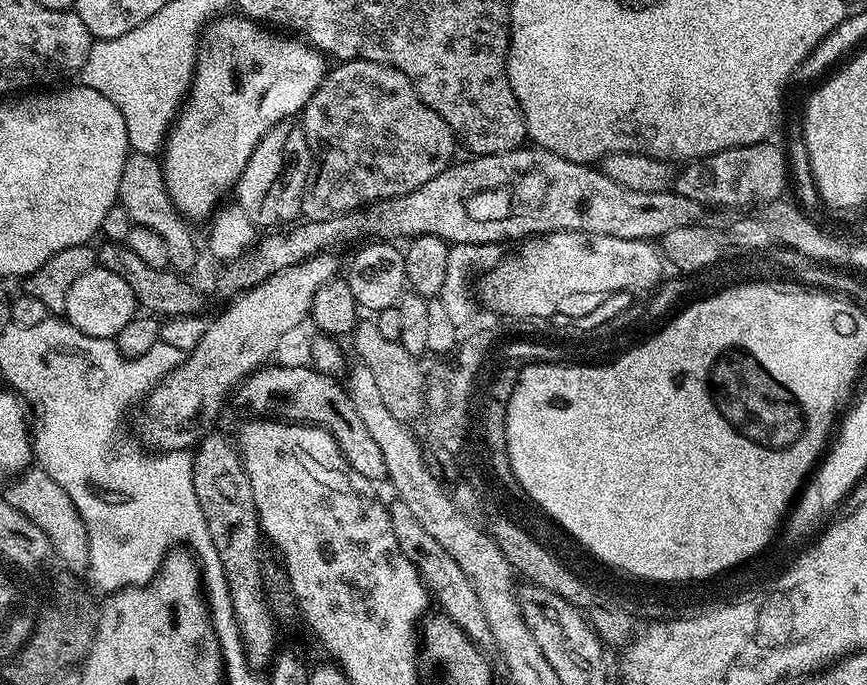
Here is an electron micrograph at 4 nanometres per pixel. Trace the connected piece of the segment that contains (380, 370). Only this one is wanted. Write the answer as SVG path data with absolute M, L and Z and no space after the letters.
M361 319L350 333L352 348L356 351L355 359L364 364L374 374L374 382L378 385L378 390L382 393L382 402L386 402L390 414L394 418L405 422L413 422L420 415L425 415L425 369L420 368L421 361L415 356L411 356L407 350L400 345L399 340L391 340L382 335L382 330L378 330L375 319Z

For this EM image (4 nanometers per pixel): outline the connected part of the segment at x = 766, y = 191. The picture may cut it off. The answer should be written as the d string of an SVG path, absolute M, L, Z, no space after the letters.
M767 142L758 147L758 149L754 149L751 144L747 144L746 146L742 146L741 148L727 148L726 150L722 150L721 152L715 152L714 154L710 154L709 156L702 156L699 160L689 160L687 163L683 165L684 168L675 173L674 176L674 191L678 194L682 194L686 198L694 198L694 202L698 202L701 206L708 206L708 204L713 204L716 208L744 208L740 210L748 210L751 204L761 204L761 206L767 206L771 204L773 201L779 201L781 197L785 194L784 192L784 183L788 180L788 164L784 161L784 152L780 148L775 148L772 142Z

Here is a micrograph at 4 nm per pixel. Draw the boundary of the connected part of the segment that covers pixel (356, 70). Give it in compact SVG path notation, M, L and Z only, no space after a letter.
M346 60L335 67L302 113L312 155L300 207L305 221L328 220L377 200L410 194L450 167L458 149L450 126L420 101L406 74L369 60Z

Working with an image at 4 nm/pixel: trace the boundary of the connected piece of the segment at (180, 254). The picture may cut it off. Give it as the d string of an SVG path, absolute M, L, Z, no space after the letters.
M141 152L129 153L126 165L123 166L117 203L126 210L133 225L154 230L156 234L161 235L166 244L169 267L181 274L188 274L198 260L196 240L189 228L189 221L180 215L169 198L163 167L157 157L150 157Z

